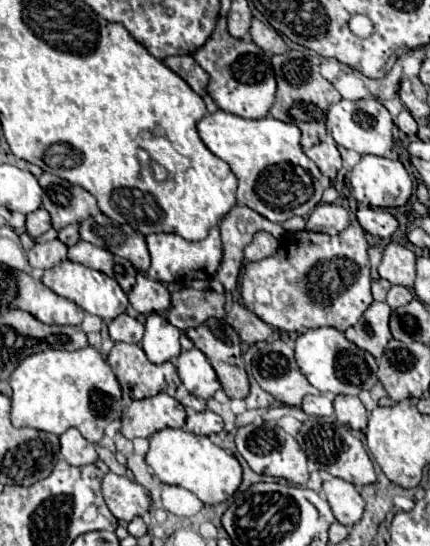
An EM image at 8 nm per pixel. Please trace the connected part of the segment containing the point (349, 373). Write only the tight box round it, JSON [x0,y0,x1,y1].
[296,326,378,394]

